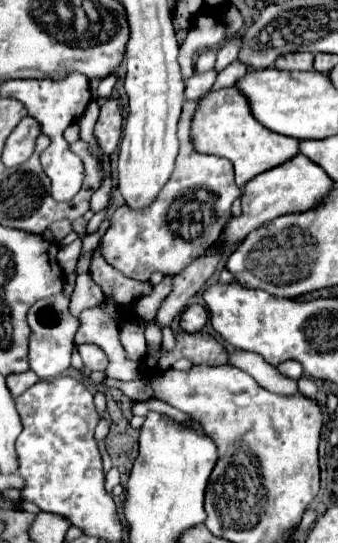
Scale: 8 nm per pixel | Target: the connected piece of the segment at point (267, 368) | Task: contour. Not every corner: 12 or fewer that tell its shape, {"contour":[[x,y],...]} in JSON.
{"contour":[[229,351],[229,365],[249,373],[267,391],[297,393],[261,355]]}

